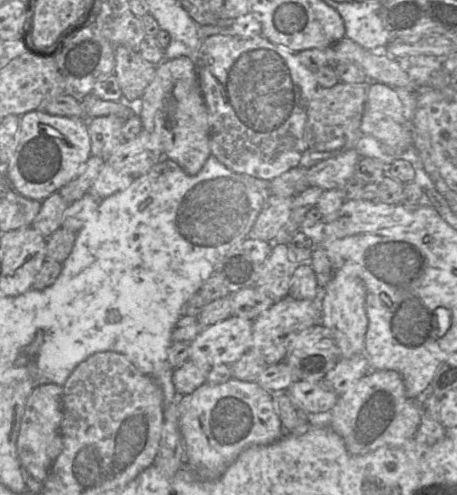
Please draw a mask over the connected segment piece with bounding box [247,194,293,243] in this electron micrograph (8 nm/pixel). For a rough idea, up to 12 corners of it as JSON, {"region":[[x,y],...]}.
{"region":[[267,196],[247,238],[272,243],[292,199]]}

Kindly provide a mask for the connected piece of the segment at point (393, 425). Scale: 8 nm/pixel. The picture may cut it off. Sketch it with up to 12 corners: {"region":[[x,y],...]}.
{"region":[[393,370],[339,396],[330,428],[352,455],[414,438],[418,402]]}

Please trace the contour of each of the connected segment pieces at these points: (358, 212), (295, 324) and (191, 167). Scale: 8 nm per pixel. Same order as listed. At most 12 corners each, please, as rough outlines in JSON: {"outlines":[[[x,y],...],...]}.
{"outlines":[[[346,200],[324,239],[408,224],[400,203]],[[288,294],[253,321],[250,348],[267,366],[320,321],[317,299]],[[194,58],[164,59],[137,103],[164,158],[196,175],[211,155]]]}

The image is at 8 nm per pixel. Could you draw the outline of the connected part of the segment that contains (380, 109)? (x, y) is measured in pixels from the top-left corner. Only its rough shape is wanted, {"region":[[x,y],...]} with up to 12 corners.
{"region":[[368,82],[360,130],[396,157],[411,127],[396,89]]}

